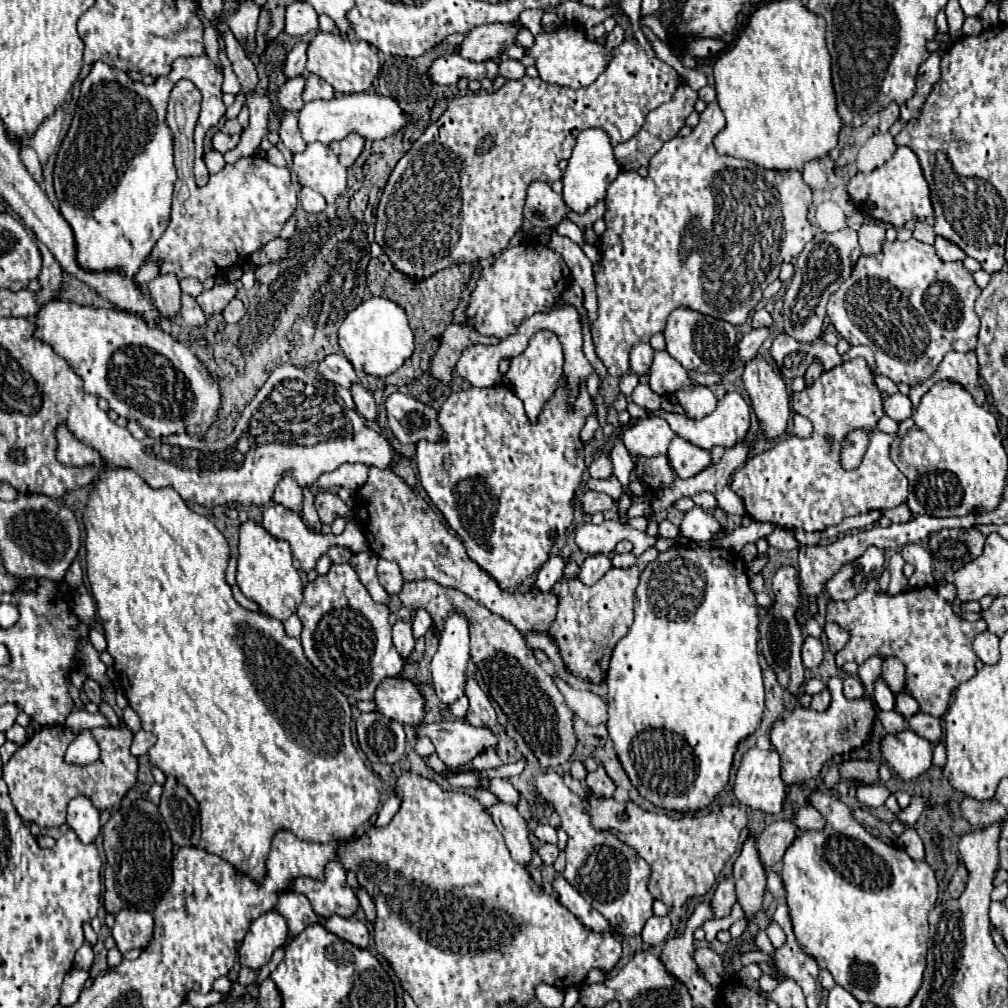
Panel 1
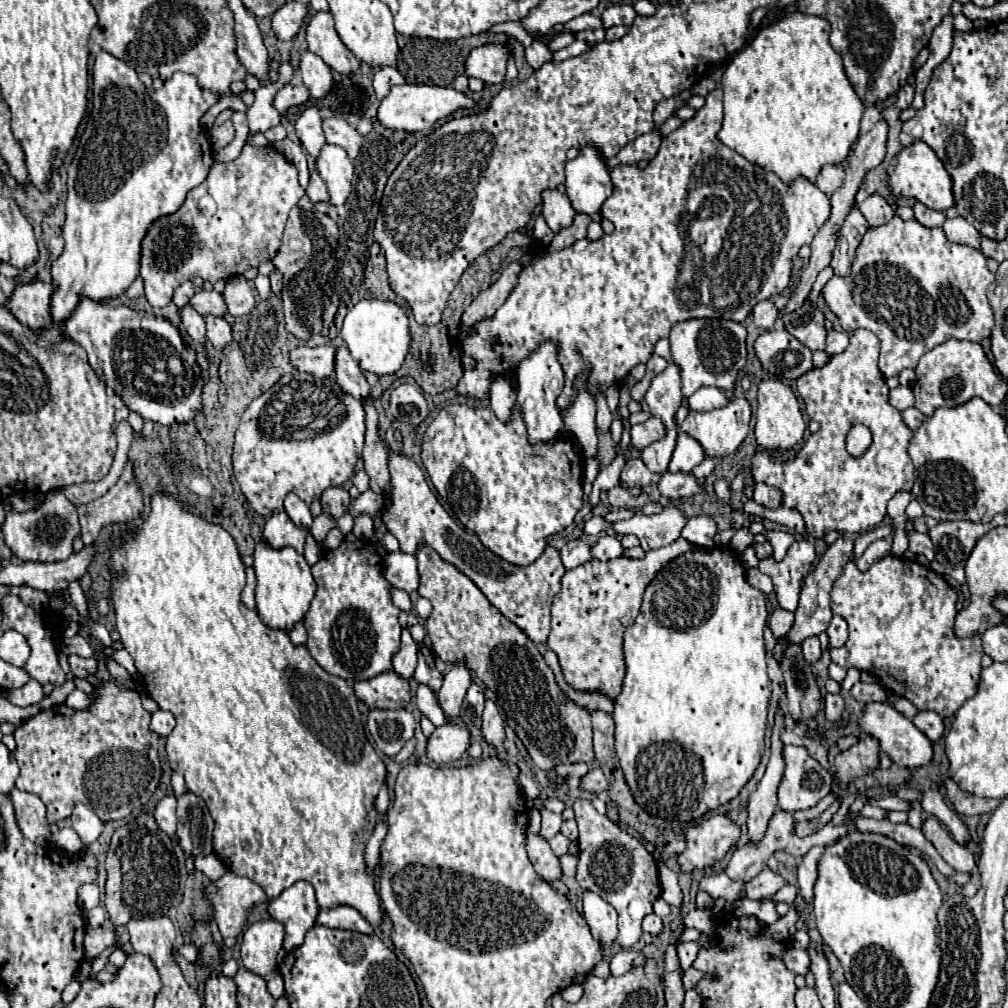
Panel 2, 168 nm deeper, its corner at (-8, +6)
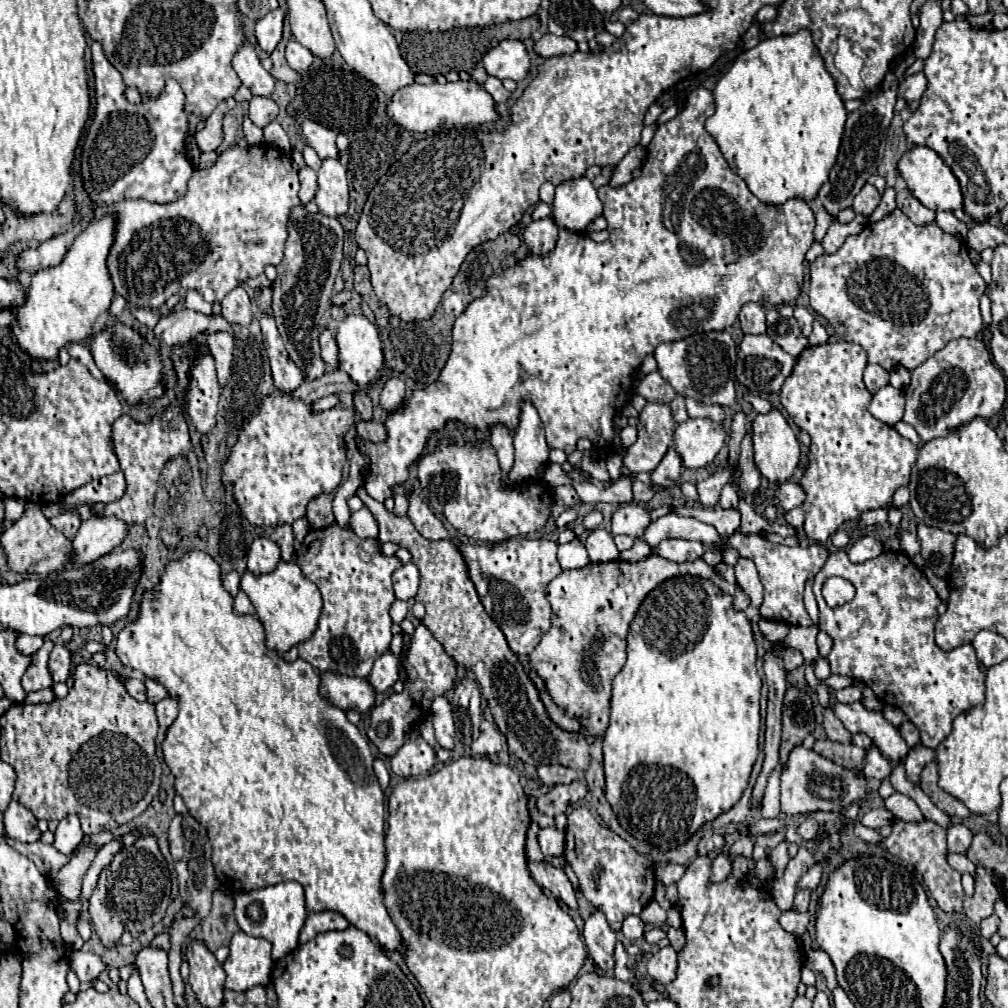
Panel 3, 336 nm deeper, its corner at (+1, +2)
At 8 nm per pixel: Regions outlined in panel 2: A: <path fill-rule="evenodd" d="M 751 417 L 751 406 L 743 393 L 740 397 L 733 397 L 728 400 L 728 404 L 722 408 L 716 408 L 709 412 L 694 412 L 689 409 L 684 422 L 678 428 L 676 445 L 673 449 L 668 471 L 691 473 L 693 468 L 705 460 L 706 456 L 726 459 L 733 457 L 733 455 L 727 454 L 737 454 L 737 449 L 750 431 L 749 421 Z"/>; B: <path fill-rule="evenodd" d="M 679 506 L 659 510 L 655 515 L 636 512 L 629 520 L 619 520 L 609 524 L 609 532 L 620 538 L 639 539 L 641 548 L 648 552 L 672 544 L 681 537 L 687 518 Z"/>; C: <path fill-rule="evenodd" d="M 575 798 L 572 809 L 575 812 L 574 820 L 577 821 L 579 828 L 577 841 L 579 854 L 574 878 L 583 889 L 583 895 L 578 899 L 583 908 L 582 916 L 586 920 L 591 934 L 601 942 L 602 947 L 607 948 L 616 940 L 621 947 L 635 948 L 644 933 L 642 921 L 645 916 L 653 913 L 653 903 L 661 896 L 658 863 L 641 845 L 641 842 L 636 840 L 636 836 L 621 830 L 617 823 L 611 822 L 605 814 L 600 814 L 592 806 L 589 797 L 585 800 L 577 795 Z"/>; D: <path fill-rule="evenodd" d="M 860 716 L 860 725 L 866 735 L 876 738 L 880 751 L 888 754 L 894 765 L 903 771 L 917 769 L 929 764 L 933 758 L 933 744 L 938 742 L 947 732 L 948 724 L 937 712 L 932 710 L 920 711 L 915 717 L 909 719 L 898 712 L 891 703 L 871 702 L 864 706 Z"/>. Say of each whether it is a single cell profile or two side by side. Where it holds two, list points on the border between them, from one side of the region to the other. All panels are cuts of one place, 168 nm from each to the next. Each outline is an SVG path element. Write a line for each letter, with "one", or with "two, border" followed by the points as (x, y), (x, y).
A: two, border (678, 428), (688, 433), (704, 449), (706, 455)
B: one
C: two, border (583, 889), (597, 893), (616, 911), (616, 939)
D: two, border (912, 719), (911, 721), (933, 743)

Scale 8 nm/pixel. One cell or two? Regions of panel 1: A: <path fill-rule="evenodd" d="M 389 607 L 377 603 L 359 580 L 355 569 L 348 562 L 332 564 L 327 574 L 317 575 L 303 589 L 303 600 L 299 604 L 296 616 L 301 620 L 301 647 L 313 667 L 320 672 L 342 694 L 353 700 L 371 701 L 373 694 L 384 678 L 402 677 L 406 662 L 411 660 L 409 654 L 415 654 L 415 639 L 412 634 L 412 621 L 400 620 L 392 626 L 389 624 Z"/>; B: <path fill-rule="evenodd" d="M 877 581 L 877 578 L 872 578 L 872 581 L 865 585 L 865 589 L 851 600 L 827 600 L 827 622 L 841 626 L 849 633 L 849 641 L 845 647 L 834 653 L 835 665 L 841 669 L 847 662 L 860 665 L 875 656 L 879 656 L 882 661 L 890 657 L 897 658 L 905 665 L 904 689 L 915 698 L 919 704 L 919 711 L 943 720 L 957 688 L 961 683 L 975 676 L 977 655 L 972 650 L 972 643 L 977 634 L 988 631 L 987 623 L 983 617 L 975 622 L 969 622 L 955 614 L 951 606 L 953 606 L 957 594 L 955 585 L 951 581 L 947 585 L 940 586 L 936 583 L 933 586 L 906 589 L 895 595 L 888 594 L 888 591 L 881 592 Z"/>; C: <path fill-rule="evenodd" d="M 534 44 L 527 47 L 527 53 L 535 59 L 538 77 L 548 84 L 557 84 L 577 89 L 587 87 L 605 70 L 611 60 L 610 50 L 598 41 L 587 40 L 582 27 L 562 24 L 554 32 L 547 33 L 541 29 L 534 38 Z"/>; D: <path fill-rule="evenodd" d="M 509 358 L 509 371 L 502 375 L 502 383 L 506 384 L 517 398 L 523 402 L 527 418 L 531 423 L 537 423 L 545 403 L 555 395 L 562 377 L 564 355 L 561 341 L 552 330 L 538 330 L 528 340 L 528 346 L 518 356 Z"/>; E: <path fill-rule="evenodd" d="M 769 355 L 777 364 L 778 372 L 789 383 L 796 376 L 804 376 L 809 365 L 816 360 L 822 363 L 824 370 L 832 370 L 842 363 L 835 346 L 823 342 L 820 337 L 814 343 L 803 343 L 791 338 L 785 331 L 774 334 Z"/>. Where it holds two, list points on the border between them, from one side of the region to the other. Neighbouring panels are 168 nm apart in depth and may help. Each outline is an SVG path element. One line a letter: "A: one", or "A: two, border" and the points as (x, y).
A: two, border (392, 626), (392, 645), (397, 653), (406, 661)
B: one
C: one
D: one
E: one

